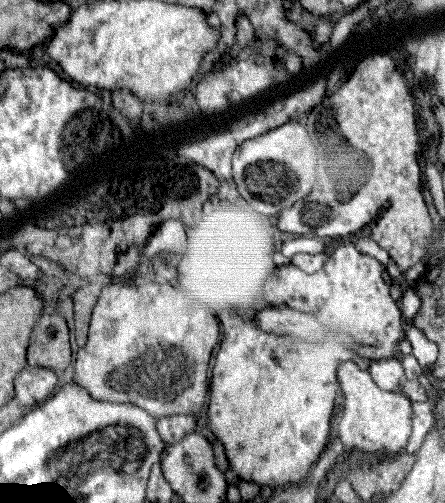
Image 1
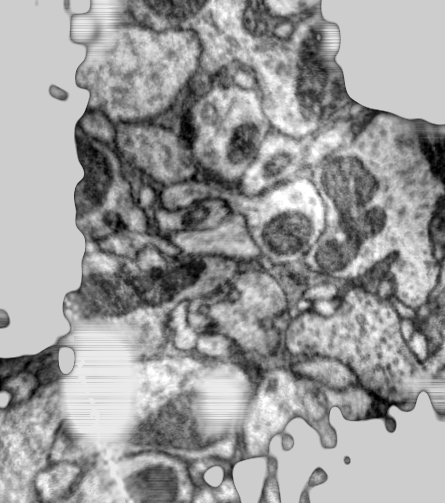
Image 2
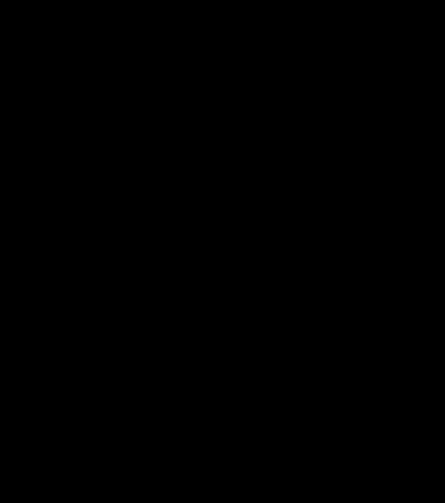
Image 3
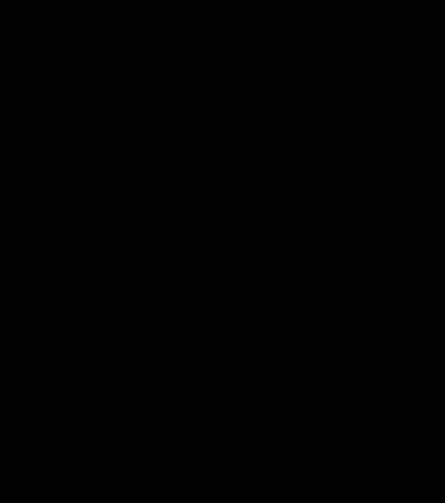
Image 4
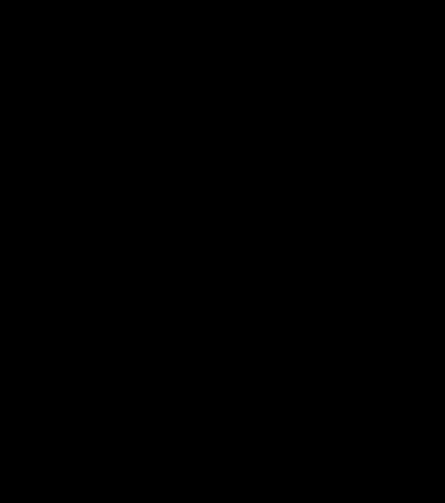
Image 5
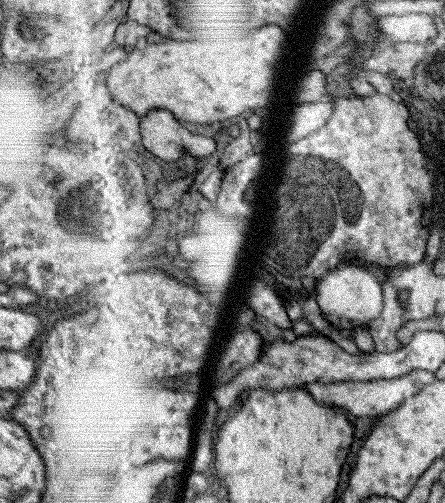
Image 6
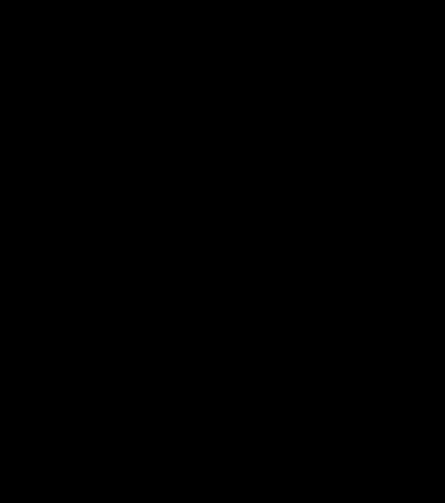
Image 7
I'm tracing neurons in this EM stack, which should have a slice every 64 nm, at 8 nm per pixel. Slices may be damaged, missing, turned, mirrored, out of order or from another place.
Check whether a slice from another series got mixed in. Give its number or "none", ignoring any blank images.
none

